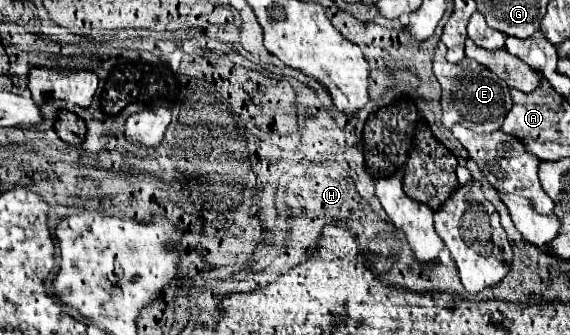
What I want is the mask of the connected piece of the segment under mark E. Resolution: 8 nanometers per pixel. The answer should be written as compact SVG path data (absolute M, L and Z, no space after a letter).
M439 43L433 57L433 73L443 89L443 95L441 95L443 127L451 129L455 123L461 123L477 133L495 131L501 127L505 115L511 109L511 95L509 95L509 87L493 71L469 59L463 59L461 63L449 63L447 47Z

